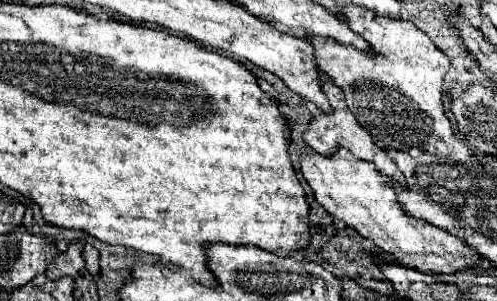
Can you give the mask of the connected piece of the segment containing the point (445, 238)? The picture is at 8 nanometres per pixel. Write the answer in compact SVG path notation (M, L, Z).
M340 149L332 157L322 157L316 151L302 155L302 173L314 191L316 201L338 221L356 229L362 237L372 239L382 251L392 253L406 267L422 273L454 273L460 269L478 269L478 253L466 247L454 235L410 217L396 199L396 189L390 187L372 163L356 159L350 151Z

